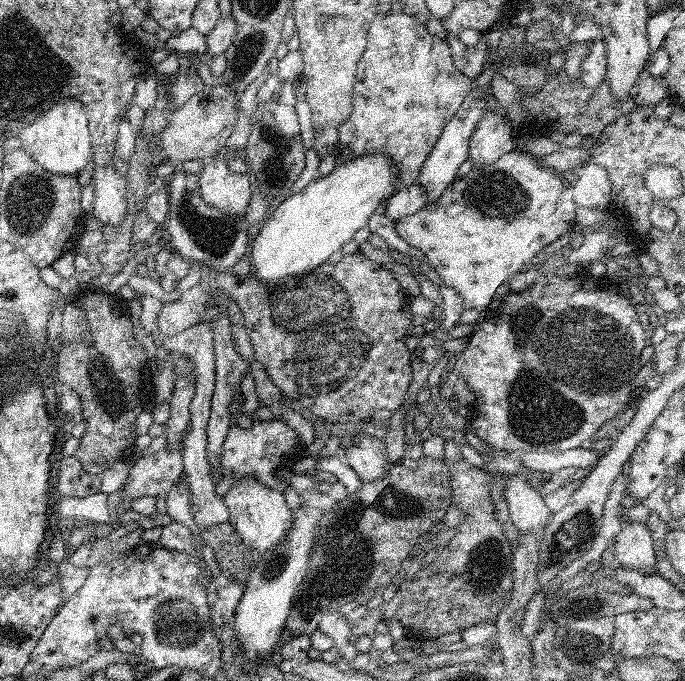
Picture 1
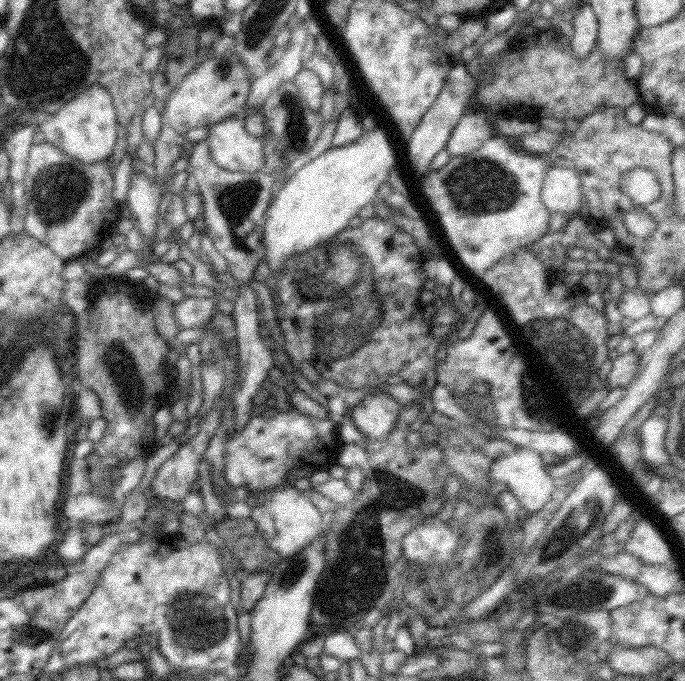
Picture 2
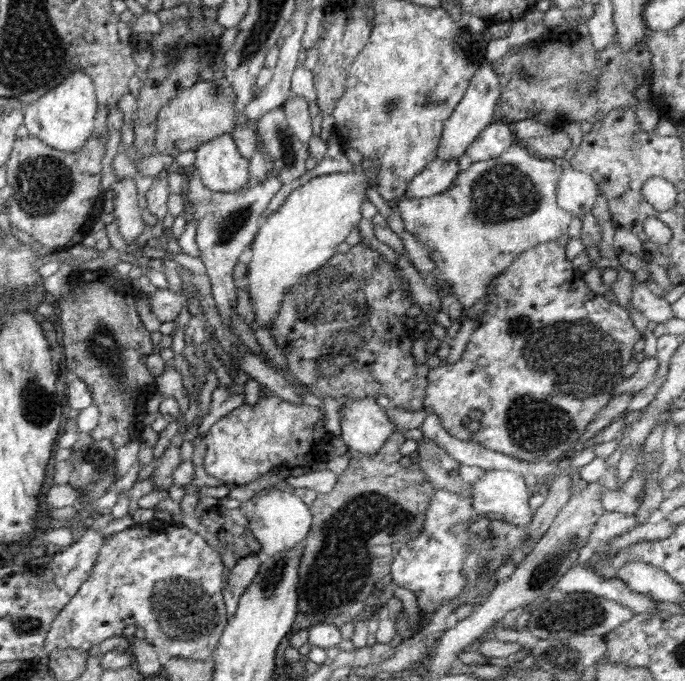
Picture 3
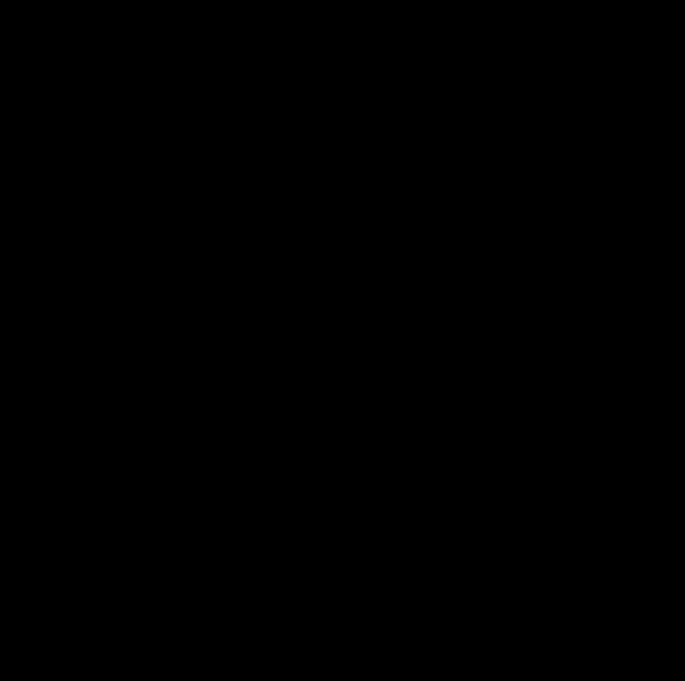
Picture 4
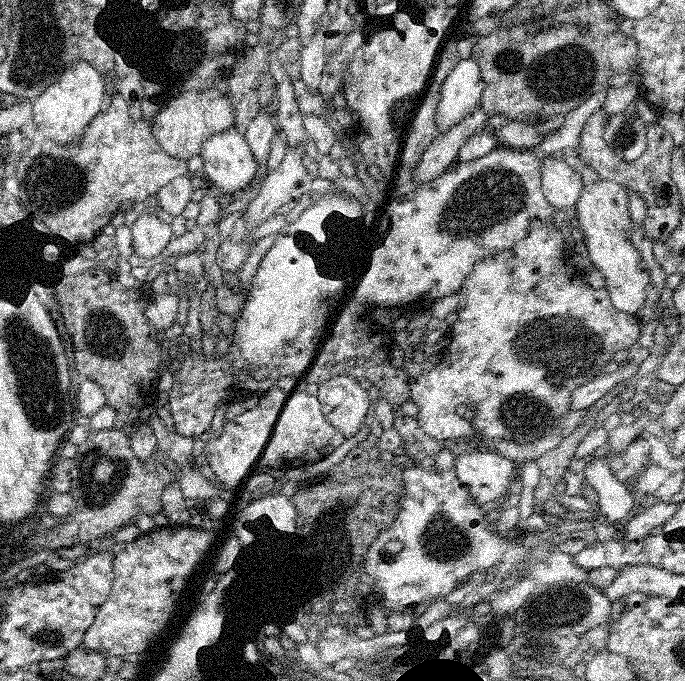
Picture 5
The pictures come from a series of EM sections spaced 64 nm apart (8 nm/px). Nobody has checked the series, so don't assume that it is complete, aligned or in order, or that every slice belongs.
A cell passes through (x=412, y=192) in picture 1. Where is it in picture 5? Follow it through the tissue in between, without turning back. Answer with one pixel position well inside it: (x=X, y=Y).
(x=448, y=144)

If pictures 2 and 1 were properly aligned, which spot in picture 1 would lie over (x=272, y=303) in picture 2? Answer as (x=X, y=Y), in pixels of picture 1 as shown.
(x=244, y=310)

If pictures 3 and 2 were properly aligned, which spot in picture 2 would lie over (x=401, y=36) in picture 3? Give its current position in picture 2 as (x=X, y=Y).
(x=373, y=36)

